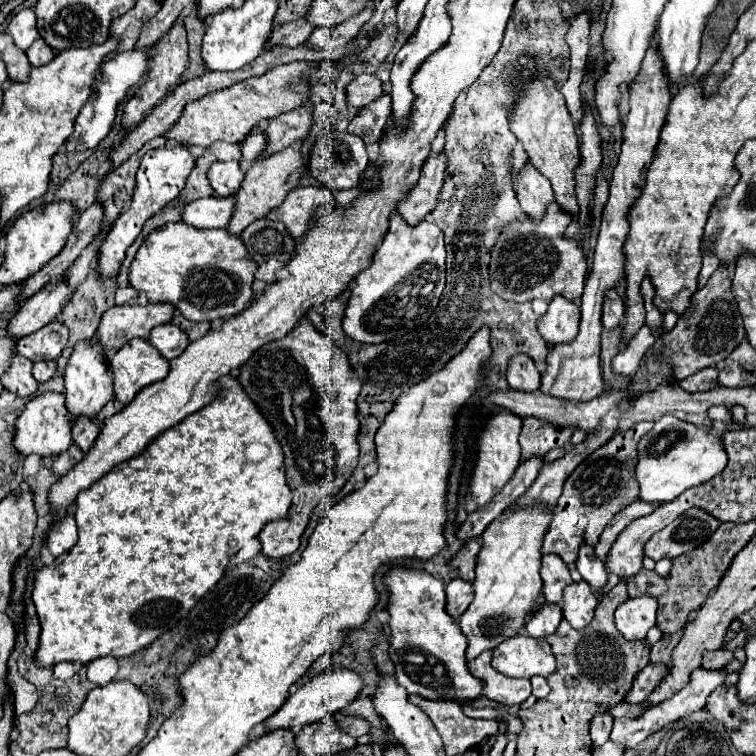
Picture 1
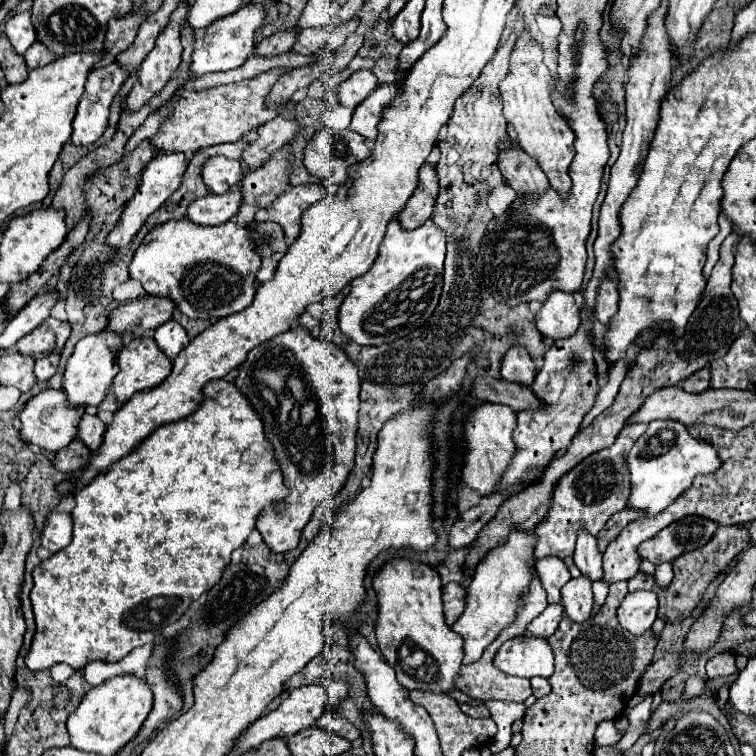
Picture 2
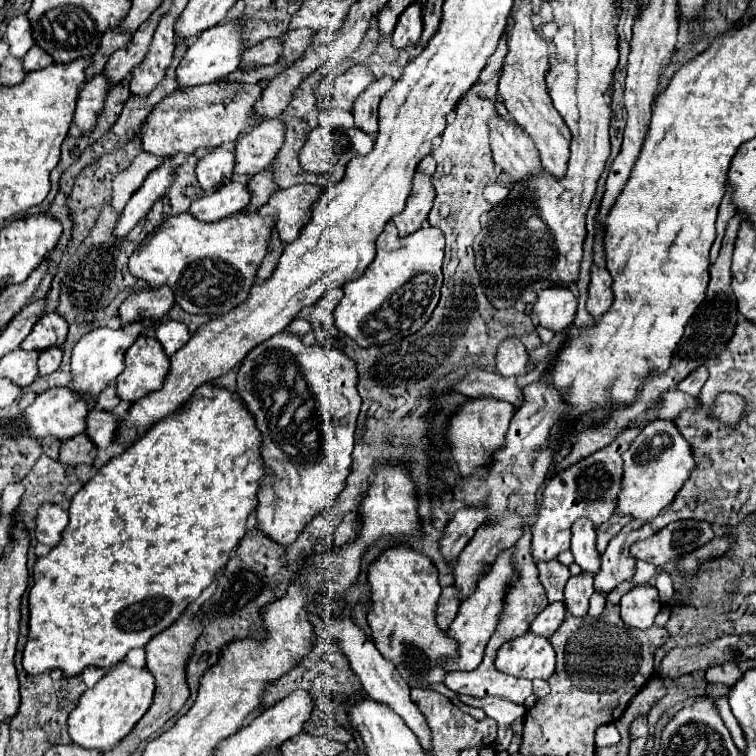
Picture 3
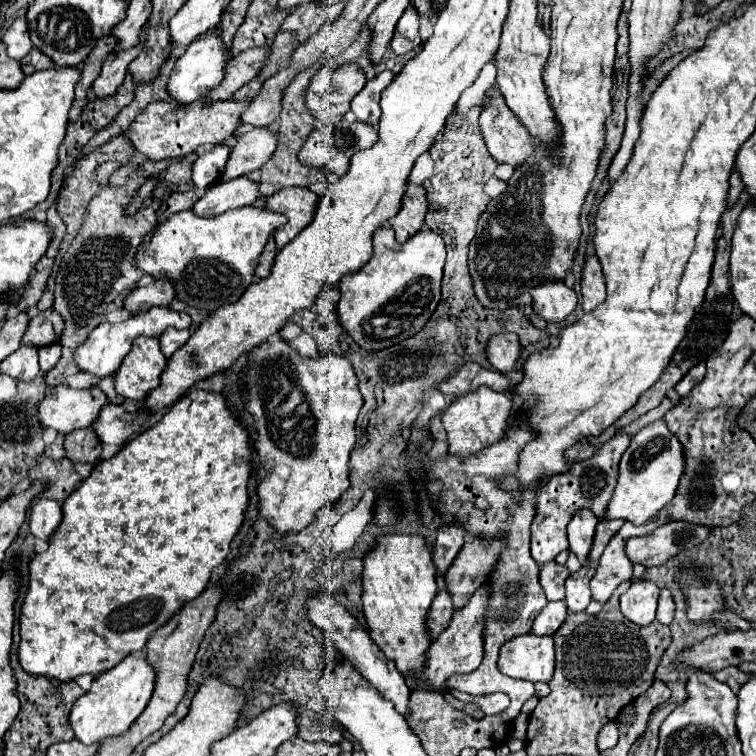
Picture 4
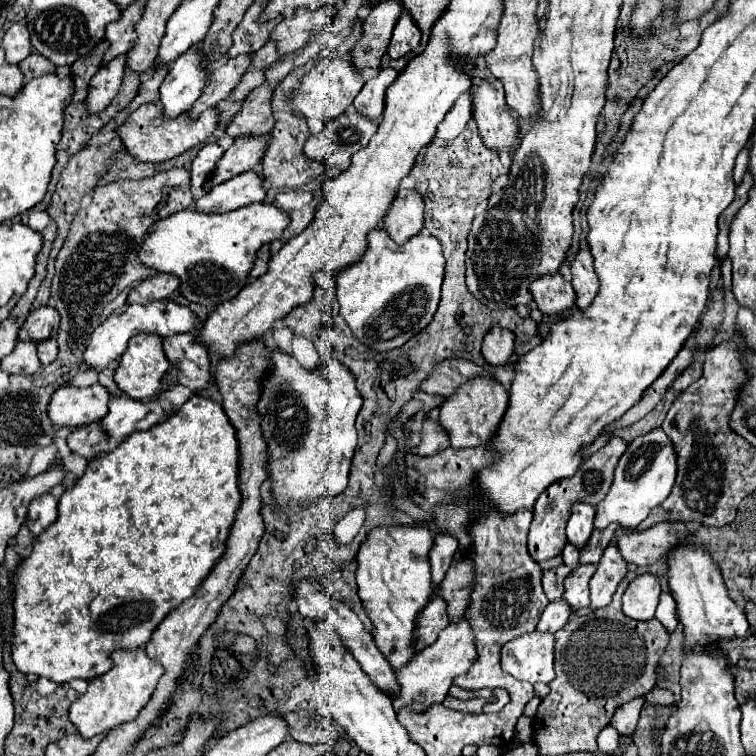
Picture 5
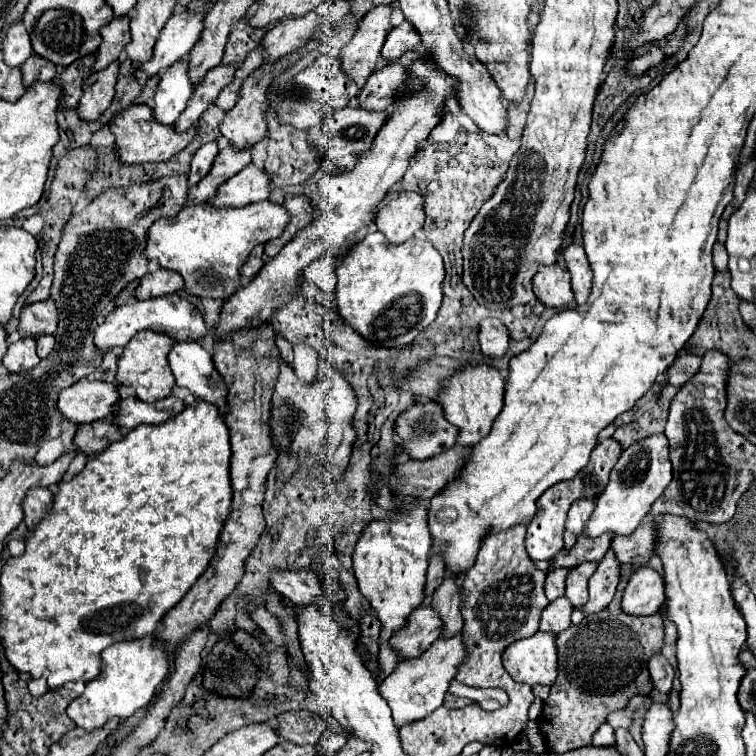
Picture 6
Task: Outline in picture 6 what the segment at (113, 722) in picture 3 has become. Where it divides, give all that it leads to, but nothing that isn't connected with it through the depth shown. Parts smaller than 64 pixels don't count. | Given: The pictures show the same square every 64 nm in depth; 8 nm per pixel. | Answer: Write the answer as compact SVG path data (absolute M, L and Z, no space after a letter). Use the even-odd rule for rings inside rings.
M154 634L138 640L126 640L122 644L112 644L100 654L100 658L104 662L100 674L90 680L84 694L74 698L66 708L66 714L88 732L104 726L112 716L130 718L136 710L146 706L170 670L166 648L164 644L158 644Z

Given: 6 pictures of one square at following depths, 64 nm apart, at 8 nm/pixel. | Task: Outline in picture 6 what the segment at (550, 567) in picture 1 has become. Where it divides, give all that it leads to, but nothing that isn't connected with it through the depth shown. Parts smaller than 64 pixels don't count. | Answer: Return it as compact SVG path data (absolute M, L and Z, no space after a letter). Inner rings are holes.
M556 568L554 572L548 574L546 578L546 596L548 600L556 600L560 596L564 596L564 582L568 576L568 568Z

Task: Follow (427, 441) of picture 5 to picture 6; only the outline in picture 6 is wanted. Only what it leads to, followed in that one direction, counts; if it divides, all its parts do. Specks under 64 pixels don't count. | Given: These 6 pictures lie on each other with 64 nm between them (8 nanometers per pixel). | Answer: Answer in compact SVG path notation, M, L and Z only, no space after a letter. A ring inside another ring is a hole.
M438 400L414 402L406 410L402 410L394 422L394 444L398 452L406 454L412 460L428 460L434 458L456 444L458 428L444 418L444 410Z

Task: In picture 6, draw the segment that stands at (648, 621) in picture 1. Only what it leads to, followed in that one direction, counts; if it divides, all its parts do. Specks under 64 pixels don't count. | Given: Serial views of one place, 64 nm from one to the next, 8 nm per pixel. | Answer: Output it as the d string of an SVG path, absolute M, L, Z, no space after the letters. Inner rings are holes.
M640 566L628 580L622 596L622 608L632 616L650 616L660 610L664 600L664 578L654 568Z

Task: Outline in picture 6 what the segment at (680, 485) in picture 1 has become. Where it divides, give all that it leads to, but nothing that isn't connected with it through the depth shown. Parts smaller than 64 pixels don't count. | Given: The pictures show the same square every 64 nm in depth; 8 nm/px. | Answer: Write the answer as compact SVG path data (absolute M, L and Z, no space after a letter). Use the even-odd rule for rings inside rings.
M664 434L644 438L622 452L616 466L610 472L610 482L596 500L596 508L584 524L584 536L596 538L604 532L610 534L632 534L640 520L650 512L656 498L664 492L672 480L672 462L668 456L668 442Z

